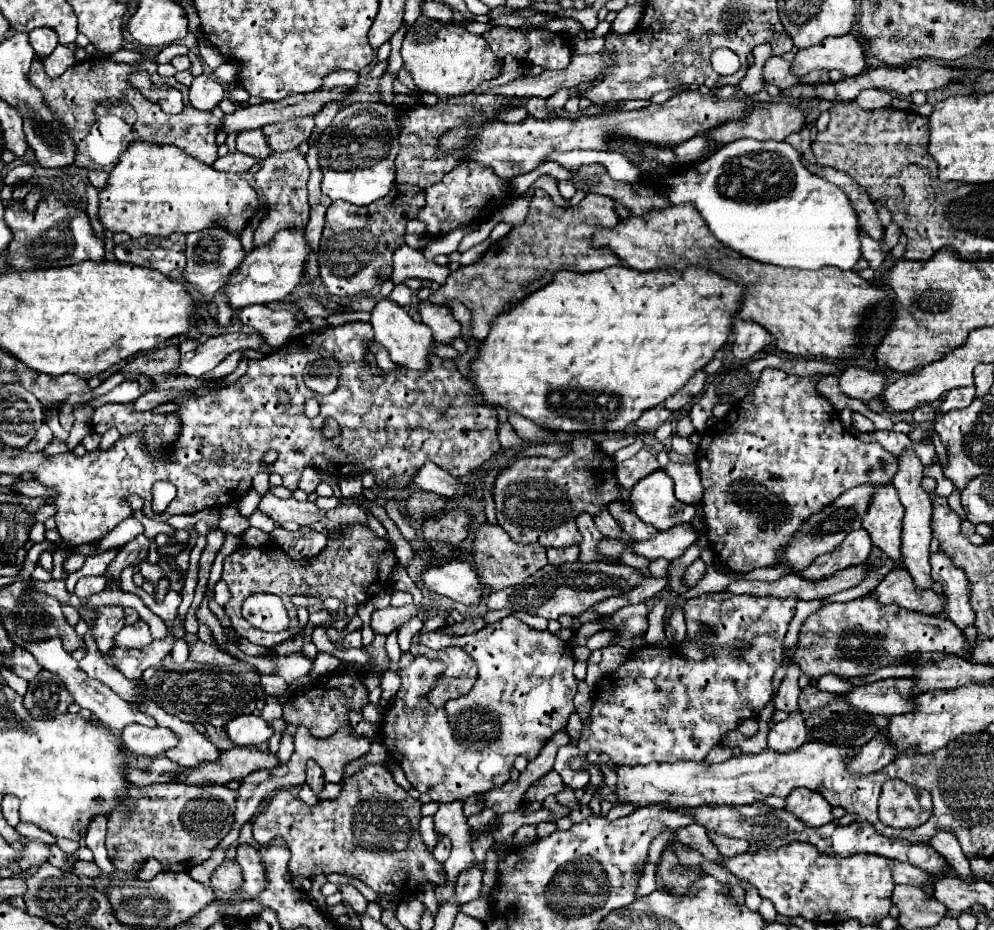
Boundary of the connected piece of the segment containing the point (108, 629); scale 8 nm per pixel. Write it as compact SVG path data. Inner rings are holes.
M98 608L98 620L94 622L94 640L102 654L108 654L114 648L114 634L118 634L124 626L124 610L122 608Z

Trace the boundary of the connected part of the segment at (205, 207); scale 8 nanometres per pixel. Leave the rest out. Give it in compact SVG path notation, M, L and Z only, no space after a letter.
M132 142L128 146L128 152L120 158L116 168L110 172L108 184L98 194L98 222L110 230L110 232L126 232L132 238L140 238L144 234L148 236L168 236L172 232L198 232L212 224L224 224L226 228L232 228L232 232L240 234L244 224L252 218L256 206L258 206L258 194L256 190L238 176L236 172L218 172L212 166L188 156L180 148L172 146L156 146L148 142Z

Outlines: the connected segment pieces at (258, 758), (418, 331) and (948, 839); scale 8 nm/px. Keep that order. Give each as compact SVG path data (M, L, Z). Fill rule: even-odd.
M240 748L220 752L218 760L198 764L196 768L182 768L174 774L174 782L188 786L208 786L208 784L226 784L230 780L242 780L248 772L260 768L274 768L278 760L274 754L260 752L258 748Z
M388 298L378 300L376 306L370 312L370 324L374 328L374 340L388 350L392 362L396 362L400 366L408 366L412 370L426 368L428 366L428 360L426 358L428 358L428 354L432 354L430 344L434 342L432 332L430 332L430 328L426 324L416 324L406 314L406 310L402 306L398 306L396 302L392 302Z
M938 832L938 834L930 840L930 846L932 846L940 856L944 856L944 858L952 864L952 868L956 870L956 874L958 874L960 880L964 880L966 884L974 884L974 882L976 882L976 880L972 880L970 864L968 864L968 860L966 860L966 856L962 854L960 844L958 844L958 840L956 840L954 834L950 834L950 832Z

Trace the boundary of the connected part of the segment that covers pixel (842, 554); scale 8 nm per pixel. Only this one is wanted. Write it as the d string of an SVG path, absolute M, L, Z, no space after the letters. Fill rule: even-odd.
M864 528L850 532L842 544L838 544L832 552L816 560L816 564L812 564L808 572L804 572L804 578L820 578L820 576L828 576L832 572L862 564L868 558L870 550L872 550L872 540Z

